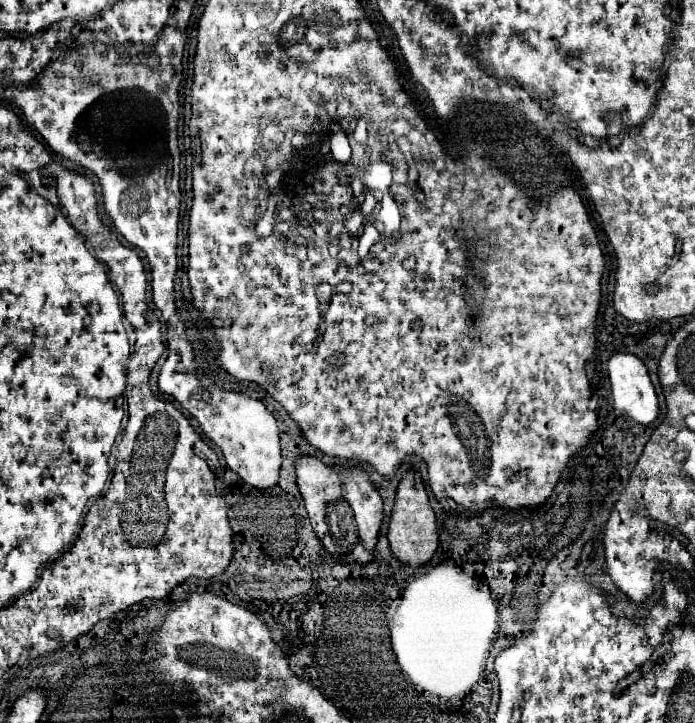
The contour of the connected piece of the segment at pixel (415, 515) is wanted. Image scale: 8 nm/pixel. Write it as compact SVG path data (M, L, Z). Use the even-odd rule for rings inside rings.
M405 475L401 479L387 539L391 543L393 555L401 563L411 565L411 567L419 567L419 565L425 565L427 561L431 561L431 557L437 549L437 523L435 523L435 513L429 505L429 497L423 487L421 475Z

